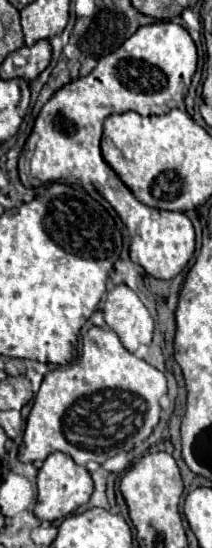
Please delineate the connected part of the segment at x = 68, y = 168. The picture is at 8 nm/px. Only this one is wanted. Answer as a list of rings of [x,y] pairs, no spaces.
[[[174,22],[140,26],[118,50],[100,58],[88,76],[62,86],[44,104],[18,158],[20,180],[26,188],[38,188],[42,184],[62,180],[78,184],[88,193],[89,186],[98,190],[128,228],[130,260],[160,280],[174,278],[190,262],[194,254],[194,226],[182,212],[150,208],[134,198],[134,194],[102,158],[102,124],[110,114],[122,114],[128,110],[142,116],[166,114],[172,108],[184,110],[184,96],[188,94],[196,64],[196,44],[186,28]]]

